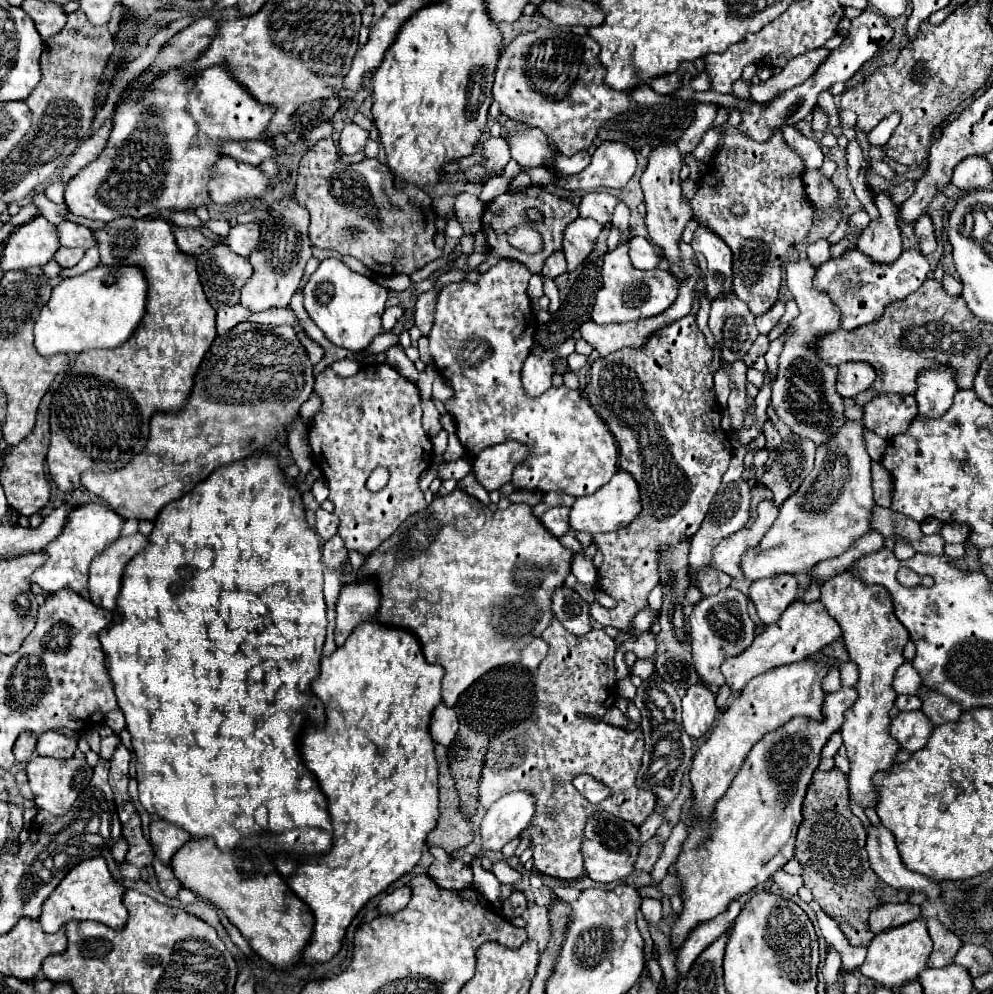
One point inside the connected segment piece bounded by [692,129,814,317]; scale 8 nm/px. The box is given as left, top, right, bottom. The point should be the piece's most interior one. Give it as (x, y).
(765, 177)

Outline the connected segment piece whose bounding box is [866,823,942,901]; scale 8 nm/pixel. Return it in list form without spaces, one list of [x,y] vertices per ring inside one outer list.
[[[868,825],[866,827],[868,839],[866,839],[866,851],[872,871],[890,887],[894,889],[908,889],[908,891],[924,891],[930,901],[934,901],[942,891],[940,883],[928,879],[926,875],[910,871],[896,849],[894,835],[886,827]]]

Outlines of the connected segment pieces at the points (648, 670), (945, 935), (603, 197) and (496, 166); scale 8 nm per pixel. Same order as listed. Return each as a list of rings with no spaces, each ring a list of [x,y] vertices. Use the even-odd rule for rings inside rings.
[[[638,659],[638,661],[634,663],[632,675],[638,675],[642,681],[646,681],[652,673],[654,673],[654,661],[652,661],[652,659]]]
[[[928,919],[928,932],[933,941],[933,950],[928,960],[929,968],[946,967],[956,951],[960,949],[960,939],[950,933],[946,927],[942,927],[940,921]]]
[[[592,191],[580,201],[580,217],[590,217],[596,219],[600,225],[606,225],[612,221],[612,213],[618,203],[620,199],[606,191]]]
[[[490,137],[484,143],[484,163],[488,171],[500,171],[510,161],[508,141],[504,137]]]

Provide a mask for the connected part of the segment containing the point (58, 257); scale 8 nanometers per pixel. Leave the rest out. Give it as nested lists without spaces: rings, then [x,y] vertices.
[[[60,247],[60,249],[54,253],[54,261],[56,261],[62,269],[74,267],[82,257],[84,257],[84,249],[64,249],[64,247]]]

